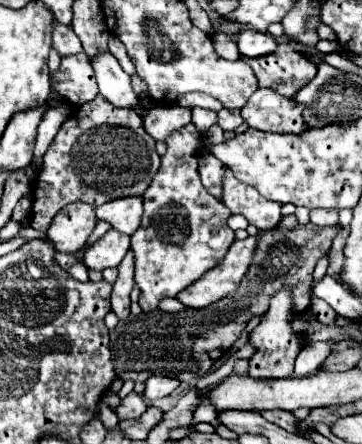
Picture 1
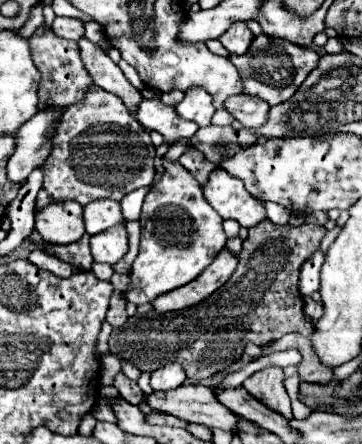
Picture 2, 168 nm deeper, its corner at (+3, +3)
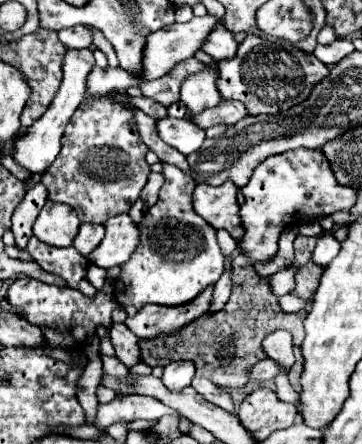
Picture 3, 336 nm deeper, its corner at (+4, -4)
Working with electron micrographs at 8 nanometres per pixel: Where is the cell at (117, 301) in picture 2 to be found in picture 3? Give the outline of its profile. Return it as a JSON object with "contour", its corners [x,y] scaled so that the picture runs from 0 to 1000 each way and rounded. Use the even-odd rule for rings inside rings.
{"contour":[[[309,727],[304,741],[309,755],[309,777],[320,791],[320,804],[359,831],[365,822],[387,818],[387,782],[381,782],[381,764],[376,755],[365,755],[365,745],[337,732],[337,727]]]}

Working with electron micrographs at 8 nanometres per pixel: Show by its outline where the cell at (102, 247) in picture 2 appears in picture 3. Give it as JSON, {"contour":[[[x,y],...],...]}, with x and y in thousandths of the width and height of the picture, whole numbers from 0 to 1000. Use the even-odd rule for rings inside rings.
{"contour":[[[343,480],[298,493],[298,502],[287,502],[287,516],[293,516],[293,529],[282,547],[243,574],[243,588],[282,606],[326,601],[381,556],[381,543],[387,543],[381,511],[354,489],[354,480]]]}

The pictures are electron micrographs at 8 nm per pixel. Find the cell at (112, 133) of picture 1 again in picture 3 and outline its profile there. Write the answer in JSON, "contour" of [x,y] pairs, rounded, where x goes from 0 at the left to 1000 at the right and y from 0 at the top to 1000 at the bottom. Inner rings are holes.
{"contour":[[[254,223],[243,232],[227,232],[199,259],[193,277],[182,282],[182,295],[171,304],[166,349],[116,394],[116,412],[133,426],[133,448],[193,462],[215,480],[215,493],[227,502],[287,507],[293,493],[304,493],[309,484],[348,480],[365,466],[365,457],[381,448],[414,394],[414,376],[398,358],[403,345],[409,331],[387,322],[387,300],[376,295],[370,245],[359,245],[343,232],[309,232],[304,223]]]}

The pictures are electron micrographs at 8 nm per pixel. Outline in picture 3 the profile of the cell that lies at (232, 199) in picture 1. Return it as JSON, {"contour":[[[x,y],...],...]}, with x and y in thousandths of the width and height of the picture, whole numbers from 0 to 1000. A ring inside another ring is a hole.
{"contour":[[[552,412],[536,426],[530,466],[591,516],[624,516],[646,538],[663,538],[674,516],[657,484],[663,462],[652,435],[657,426],[646,412],[619,412],[608,421],[580,421],[569,412]]]}

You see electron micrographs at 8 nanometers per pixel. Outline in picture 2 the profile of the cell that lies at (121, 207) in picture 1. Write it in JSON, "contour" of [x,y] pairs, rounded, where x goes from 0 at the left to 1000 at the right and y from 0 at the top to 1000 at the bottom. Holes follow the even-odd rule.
{"contour":[[[301,446],[240,459],[229,473],[229,491],[235,491],[235,518],[246,527],[273,527],[307,509],[345,505],[334,455],[301,450]]]}

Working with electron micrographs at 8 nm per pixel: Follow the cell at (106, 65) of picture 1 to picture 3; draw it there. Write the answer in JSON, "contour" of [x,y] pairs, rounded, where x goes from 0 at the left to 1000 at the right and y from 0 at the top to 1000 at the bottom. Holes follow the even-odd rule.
{"contour":[[[459,264],[459,268],[442,268],[431,286],[436,286],[442,313],[470,331],[492,336],[503,349],[525,349],[547,340],[569,313],[564,291],[541,286],[525,268]]]}

